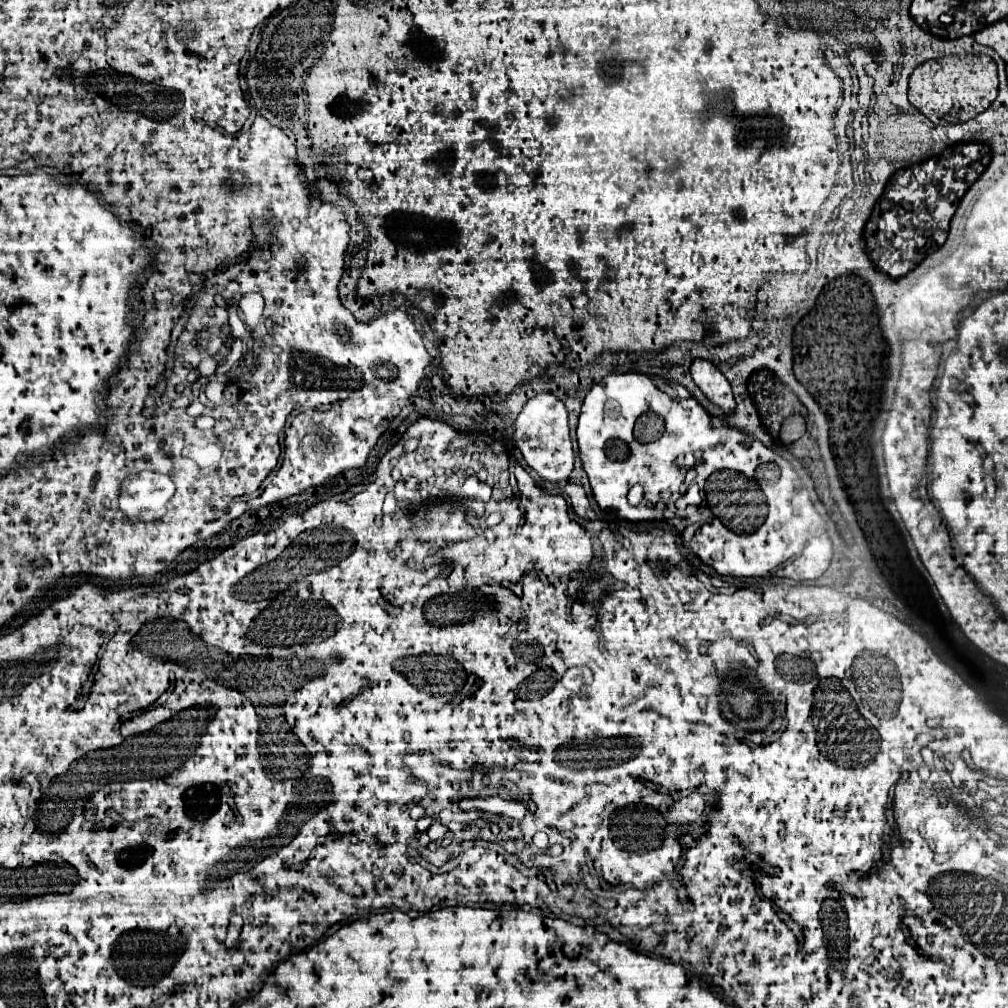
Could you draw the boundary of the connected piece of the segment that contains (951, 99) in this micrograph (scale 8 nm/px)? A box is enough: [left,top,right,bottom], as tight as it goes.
[909,55,997,125]

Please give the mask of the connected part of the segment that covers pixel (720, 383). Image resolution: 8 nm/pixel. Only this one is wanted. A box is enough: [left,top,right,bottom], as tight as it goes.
[691,359,735,413]

